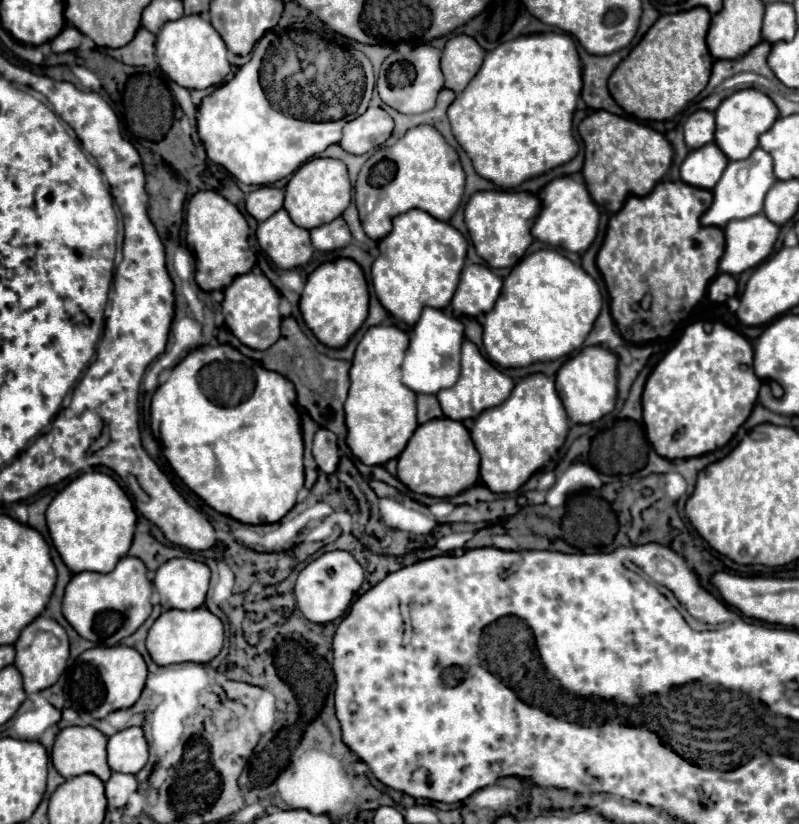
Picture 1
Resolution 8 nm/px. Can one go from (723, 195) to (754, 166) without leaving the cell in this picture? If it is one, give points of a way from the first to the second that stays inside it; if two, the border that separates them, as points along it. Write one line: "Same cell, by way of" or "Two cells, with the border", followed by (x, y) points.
Same cell, by way of (726, 205), (747, 189)

